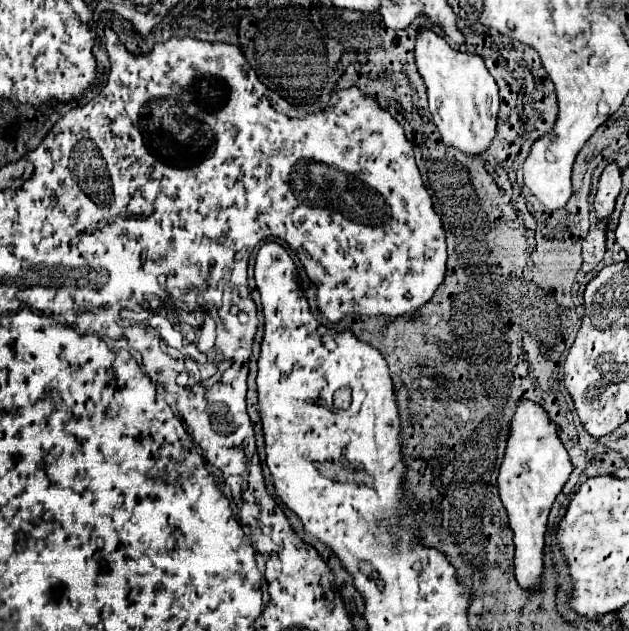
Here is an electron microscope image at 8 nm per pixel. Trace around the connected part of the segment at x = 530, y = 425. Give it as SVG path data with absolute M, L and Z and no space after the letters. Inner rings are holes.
M530 399L518 401L508 427L506 453L498 475L498 493L508 511L510 529L514 531L514 545L516 545L514 565L516 565L516 579L522 587L534 587L540 583L548 513L552 509L556 495L562 491L562 485L568 481L570 473L572 473L570 455L564 449L558 437L558 427L550 419L548 411Z

